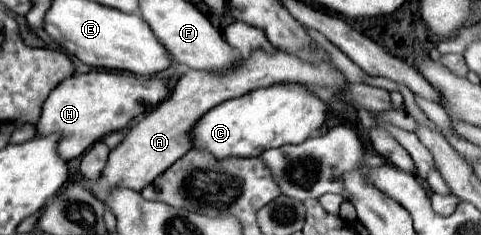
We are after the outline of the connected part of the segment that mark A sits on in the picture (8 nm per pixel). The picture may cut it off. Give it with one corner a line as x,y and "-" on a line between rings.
281,50
273,52
273,56
265,56
265,52
253,52
249,60
241,60
241,68
237,68
237,72
225,72
225,76
213,76
213,72
209,74
209,72
187,70
177,80
171,94
165,100
161,100
161,104
155,110
145,114
145,118
125,134
123,142
109,152
109,160
99,176
97,186
93,188
95,198
105,202
113,188
131,188
135,192
141,192
161,172
165,172
177,158
189,152
191,144
187,134
201,114
205,114
207,110
211,110
213,106
225,100
239,98
247,92
279,82
305,82
308,86
312,85
313,92
327,104
335,99
341,99
343,86
347,84
341,72
331,64
329,68
325,68
325,64
309,66
303,60
297,60
297,56
285,54

